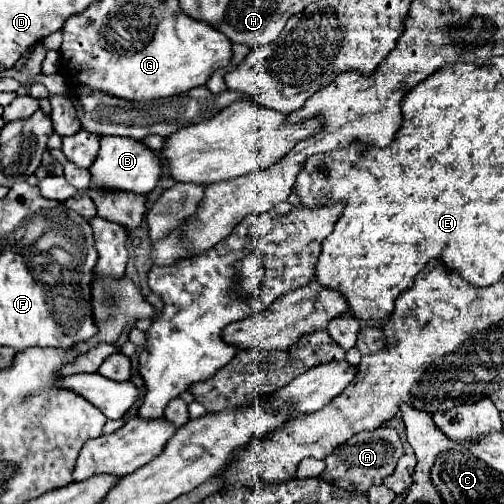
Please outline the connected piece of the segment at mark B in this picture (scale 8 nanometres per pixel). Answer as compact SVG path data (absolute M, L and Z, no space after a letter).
M102 137L100 139L100 151L90 167L92 185L96 187L108 187L108 189L122 189L122 191L134 191L148 195L162 175L162 157L146 147L142 141L132 137Z

